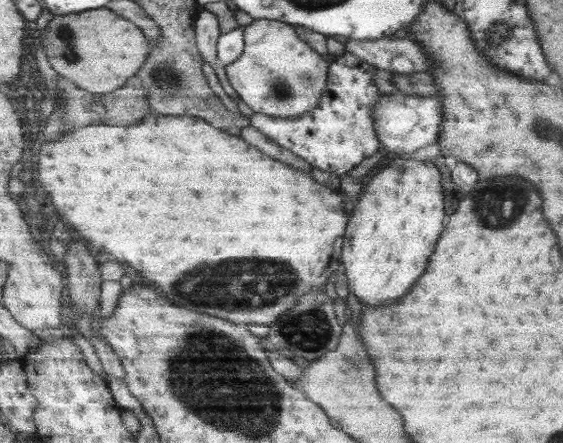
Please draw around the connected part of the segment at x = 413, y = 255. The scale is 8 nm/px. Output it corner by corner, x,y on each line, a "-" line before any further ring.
397,158
386,168
373,176
365,186
364,195
357,202
355,214
352,217
344,244
344,254
340,267
348,276
349,289
362,304
385,306
395,304
403,298
415,282
425,274
431,256
437,250
441,234
445,230
445,186
443,186
443,172
431,160
407,160

